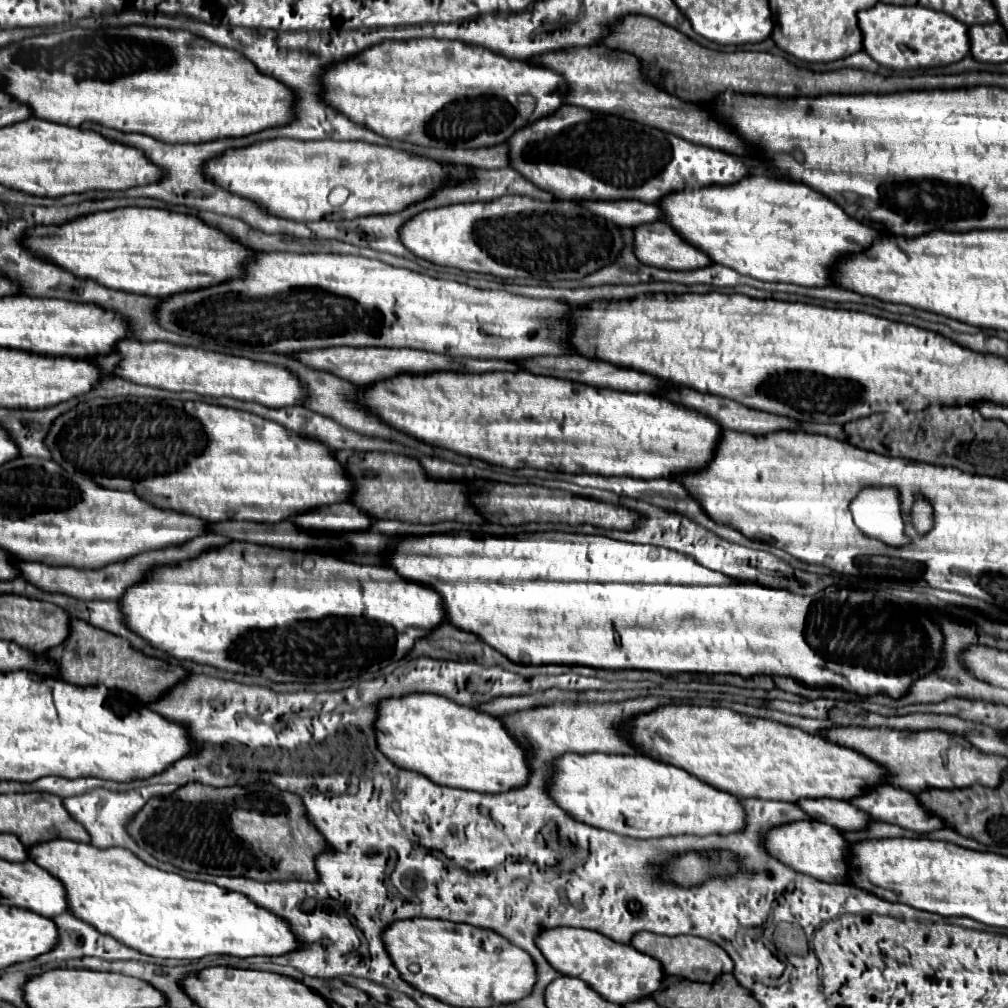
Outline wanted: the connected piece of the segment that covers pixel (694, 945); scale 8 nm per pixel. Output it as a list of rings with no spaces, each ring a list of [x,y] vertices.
[[[640,931],[632,937],[632,947],[658,959],[662,963],[662,971],[670,975],[680,975],[692,981],[714,981],[720,973],[732,973],[732,959],[728,953],[718,947],[716,943],[710,943],[708,939],[694,937],[694,935],[678,935],[678,937],[666,937],[666,935],[654,935],[650,931]]]

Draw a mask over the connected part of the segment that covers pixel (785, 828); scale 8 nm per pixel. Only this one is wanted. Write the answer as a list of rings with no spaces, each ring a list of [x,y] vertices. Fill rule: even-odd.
[[[820,821],[782,823],[778,827],[762,831],[760,845],[764,845],[764,851],[770,857],[776,857],[780,863],[784,863],[790,869],[796,869],[804,875],[810,875],[810,877],[816,877],[816,879],[828,881],[828,883],[842,883],[846,879],[848,865],[846,865],[844,857],[848,853],[848,843],[840,835],[840,831],[832,825],[826,825]]]

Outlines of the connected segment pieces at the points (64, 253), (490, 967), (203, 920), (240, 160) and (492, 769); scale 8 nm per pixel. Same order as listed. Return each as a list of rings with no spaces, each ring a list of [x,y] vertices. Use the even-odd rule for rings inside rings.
[[[146,207],[92,213],[92,217],[78,217],[72,225],[58,225],[58,229],[36,225],[24,245],[40,253],[40,257],[56,261],[56,265],[68,269],[74,277],[148,297],[166,297],[168,293],[192,291],[234,279],[242,273],[246,257],[252,255],[250,249],[226,233],[208,227],[198,217]]]
[[[400,919],[382,933],[400,977],[414,989],[454,1007],[490,1007],[526,997],[536,983],[532,957],[494,931],[442,919]]]
[[[56,839],[56,841],[48,841],[44,845],[32,845],[28,849],[28,859],[36,861],[36,865],[40,865],[42,869],[48,869],[48,873],[54,873],[54,877],[64,885],[66,891],[66,901],[68,901],[68,911],[74,917],[80,917],[80,921],[88,921],[88,925],[92,925],[94,929],[100,929],[100,933],[108,933],[110,937],[116,937],[116,941],[120,941],[122,945],[128,945],[132,949],[140,949],[140,953],[144,955],[152,955],[152,957],[172,957],[172,959],[200,959],[206,955],[214,955],[214,953],[224,953],[224,955],[236,955],[236,957],[254,957],[254,955],[284,955],[288,951],[294,951],[298,947],[296,937],[292,935],[288,923],[280,917],[276,917],[274,913],[258,907],[256,903],[252,903],[246,895],[242,893],[234,893],[234,891],[226,891],[220,889],[214,883],[202,883],[202,881],[190,881],[180,877],[178,873],[166,873],[160,871],[156,867],[146,865],[144,861],[140,861],[132,851],[122,849],[122,847],[110,847],[110,849],[98,849],[94,845],[88,843],[78,843],[78,841],[68,841],[68,839]]]
[[[284,137],[258,141],[256,145],[248,145],[240,149],[226,149],[224,153],[212,157],[212,161],[206,161],[206,167],[202,169],[208,181],[220,185],[222,189],[228,189],[228,193],[236,193],[238,197],[248,197],[250,201],[262,205],[262,209],[268,209],[268,213],[272,213],[274,217],[284,217],[290,221],[318,221],[330,215],[332,219],[354,219],[372,213],[396,213],[402,211],[406,205],[432,195],[434,189],[438,189],[444,171],[446,165],[438,161],[416,157],[406,151],[398,151],[390,147],[362,143],[362,141],[332,141],[332,139],[298,141],[298,139],[284,139]],[[334,187],[346,187],[348,199],[344,205],[332,209],[328,195]]]
[[[410,693],[376,705],[376,743],[400,769],[412,769],[436,785],[502,793],[528,781],[526,751],[516,745],[498,717],[456,705],[442,695]]]

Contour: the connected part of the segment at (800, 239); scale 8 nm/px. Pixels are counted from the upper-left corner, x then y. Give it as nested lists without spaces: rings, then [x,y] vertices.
[[[748,175],[748,177],[744,177],[744,181],[736,181],[736,185],[708,185],[708,189],[694,189],[692,193],[670,193],[658,205],[660,205],[660,209],[664,209],[664,213],[668,213],[668,217],[664,217],[664,223],[670,225],[686,243],[690,243],[696,249],[700,249],[702,253],[706,253],[712,259],[712,263],[728,265],[730,269],[736,269],[736,273],[748,275],[748,277],[754,277],[754,279],[760,279],[760,281],[782,281],[782,283],[796,283],[796,285],[804,285],[804,287],[832,285],[830,269],[838,261],[838,257],[844,255],[844,253],[856,253],[856,251],[866,249],[874,241],[874,237],[878,235],[874,229],[870,229],[870,227],[858,223],[856,219],[848,217],[834,201],[830,201],[822,193],[818,193],[818,191],[806,187],[806,185],[800,185],[800,183],[780,181],[780,179],[760,177],[760,175]]]

